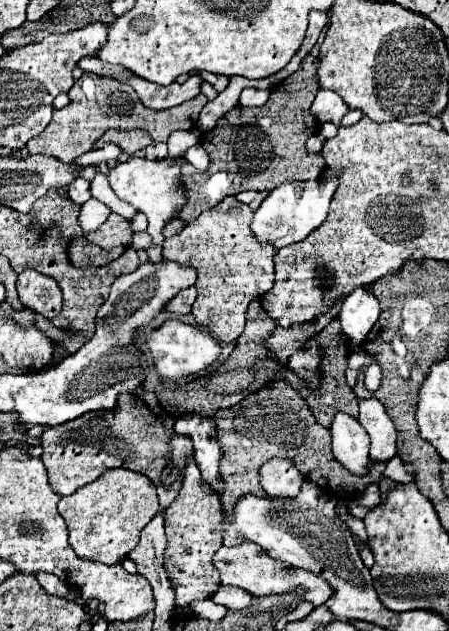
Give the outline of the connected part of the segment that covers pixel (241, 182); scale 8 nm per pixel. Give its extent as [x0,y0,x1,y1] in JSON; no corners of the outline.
[180,54,326,222]

